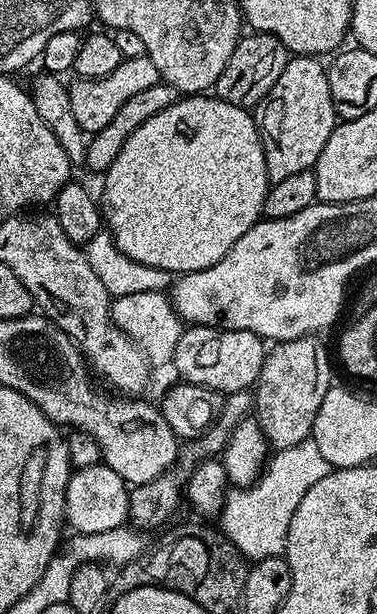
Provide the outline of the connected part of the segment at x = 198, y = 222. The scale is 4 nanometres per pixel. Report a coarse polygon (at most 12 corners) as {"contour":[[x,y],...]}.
{"contour":[[186,95],[104,175],[117,247],[212,267],[272,184],[249,109]]}

